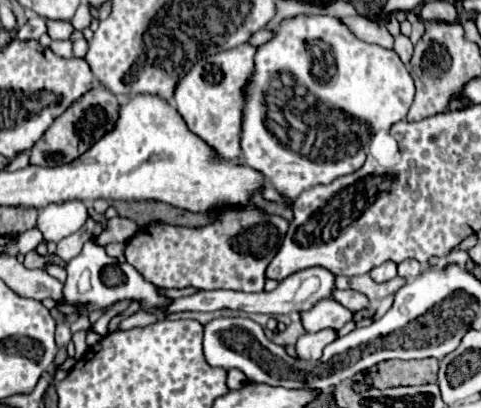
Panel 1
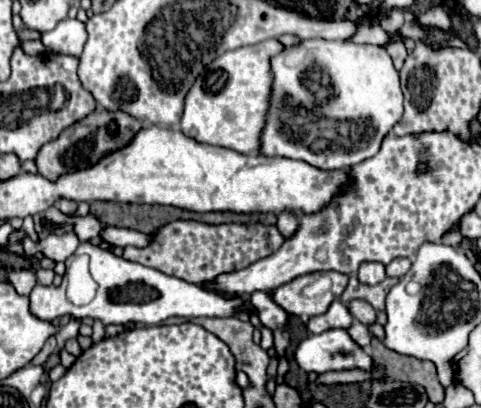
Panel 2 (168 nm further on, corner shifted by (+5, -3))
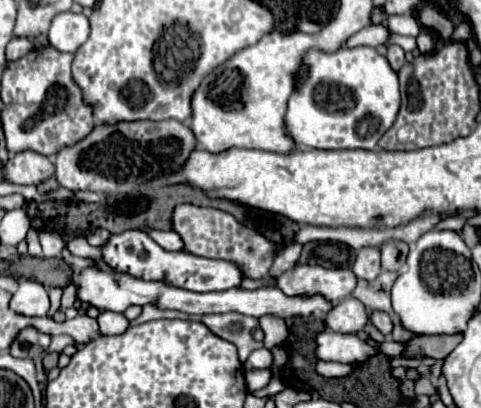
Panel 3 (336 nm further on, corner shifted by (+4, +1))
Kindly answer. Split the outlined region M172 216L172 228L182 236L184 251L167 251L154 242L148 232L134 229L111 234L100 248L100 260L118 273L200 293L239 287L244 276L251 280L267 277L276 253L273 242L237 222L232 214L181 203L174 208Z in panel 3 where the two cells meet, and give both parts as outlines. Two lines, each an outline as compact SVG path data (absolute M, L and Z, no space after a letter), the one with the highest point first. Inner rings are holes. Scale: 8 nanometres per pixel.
M178 204L172 215L172 228L182 236L184 251L204 258L225 260L236 264L243 277L260 280L267 277L276 253L273 242L254 229L243 226L232 214L211 207Z
M142 229L111 234L109 240L100 249L100 260L115 272L142 280L161 281L168 286L184 288L191 292L230 290L230 288L239 287L243 279L243 272L236 264L225 260L204 258L186 251L167 251L154 242L148 232Z

